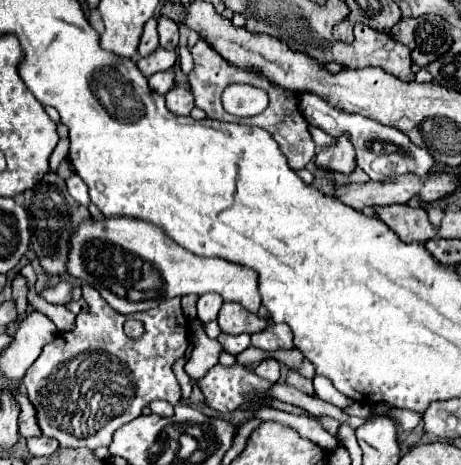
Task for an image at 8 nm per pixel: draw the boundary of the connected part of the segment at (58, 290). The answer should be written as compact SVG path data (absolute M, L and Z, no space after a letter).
M60 280L56 286L52 288L44 288L40 292L42 298L46 298L50 304L68 304L72 302L72 284L68 280Z

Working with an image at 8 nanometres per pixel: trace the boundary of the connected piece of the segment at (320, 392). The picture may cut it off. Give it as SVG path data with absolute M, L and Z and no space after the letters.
M316 376L314 378L314 390L316 390L318 398L322 398L322 400L338 406L338 408L348 408L352 404L352 400L348 396L344 396L342 392L338 392L332 386L332 382L328 378L324 378L324 376Z

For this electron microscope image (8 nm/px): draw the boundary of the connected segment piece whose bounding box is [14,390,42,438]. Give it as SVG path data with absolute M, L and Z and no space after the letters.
M24 390L14 392L14 400L20 404L20 416L18 416L18 432L22 438L30 436L42 436L40 426L36 424L36 408L32 408L32 402L28 400L28 394Z

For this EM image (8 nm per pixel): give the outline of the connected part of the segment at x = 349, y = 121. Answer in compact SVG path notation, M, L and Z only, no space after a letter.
M302 94L298 104L300 104L304 118L312 126L322 128L326 134L330 134L334 138L342 136L342 134L350 134L352 146L356 150L356 164L372 180L386 180L392 176L400 176L404 172L412 172L416 176L428 176L436 168L436 162L432 160L432 156L424 148L418 148L416 144L412 144L410 138L396 128L384 126L376 120L370 120L370 118L364 118L358 114L344 114L340 110L334 110L324 100L320 100L318 96L312 96L312 94Z

